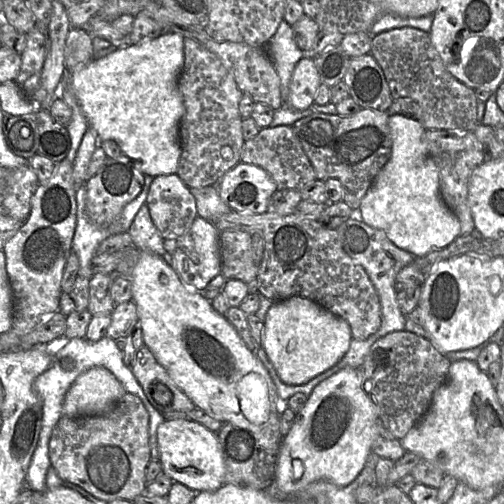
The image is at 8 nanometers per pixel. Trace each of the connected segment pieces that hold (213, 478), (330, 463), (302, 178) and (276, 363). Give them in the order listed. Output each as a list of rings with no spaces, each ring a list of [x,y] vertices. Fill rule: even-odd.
[[[190,419],[165,420],[157,429],[159,462],[163,472],[195,492],[215,491],[224,484],[226,473],[217,433]]]
[[[341,369],[315,386],[305,406],[296,414],[289,433],[281,442],[274,482],[287,495],[297,494],[318,481],[328,481],[340,487],[349,485],[371,458],[379,423],[378,408],[367,393],[361,369]]]
[[[282,125],[260,129],[254,138],[245,141],[240,160],[264,169],[278,189],[300,191],[317,179],[314,168],[292,126]]]
[[[303,297],[274,302],[263,324],[261,346],[280,379],[289,385],[305,384],[335,366],[347,353],[353,339],[346,320]]]

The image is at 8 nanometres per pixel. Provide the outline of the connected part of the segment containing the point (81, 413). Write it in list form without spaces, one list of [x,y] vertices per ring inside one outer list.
[[[92,367],[80,374],[67,391],[62,416],[71,418],[105,414],[126,393],[108,369]]]

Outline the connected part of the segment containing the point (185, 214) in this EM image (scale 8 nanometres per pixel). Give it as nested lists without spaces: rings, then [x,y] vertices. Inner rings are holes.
[[[177,174],[154,177],[146,205],[164,239],[182,236],[198,216],[196,199]]]

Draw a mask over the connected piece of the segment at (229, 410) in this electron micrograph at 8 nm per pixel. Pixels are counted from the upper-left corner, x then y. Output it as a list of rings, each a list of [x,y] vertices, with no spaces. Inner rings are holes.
[[[149,251],[138,252],[138,260],[129,276],[132,284],[132,301],[137,308],[138,322],[142,329],[144,345],[152,352],[157,362],[165,368],[172,382],[187,395],[196,407],[203,409],[211,417],[224,424],[233,424],[238,427],[258,425],[262,422],[266,422],[272,413],[279,412],[281,403],[277,394],[277,388],[269,372],[260,359],[246,347],[235,328],[223,315],[212,308],[210,301],[206,299],[200,291],[192,290],[186,286],[176,271],[166,263],[165,260]]]

